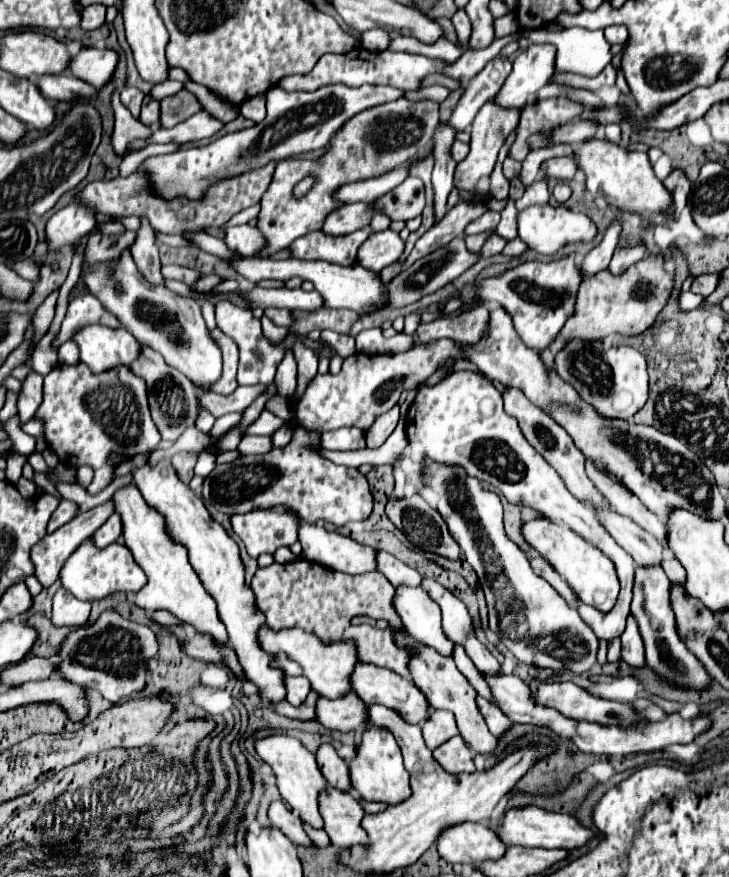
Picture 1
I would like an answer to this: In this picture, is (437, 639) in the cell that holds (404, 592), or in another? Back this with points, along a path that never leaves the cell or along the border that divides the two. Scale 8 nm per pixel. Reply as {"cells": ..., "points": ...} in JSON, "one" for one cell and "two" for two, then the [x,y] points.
{"cells":"one","points":[[421,616]]}

